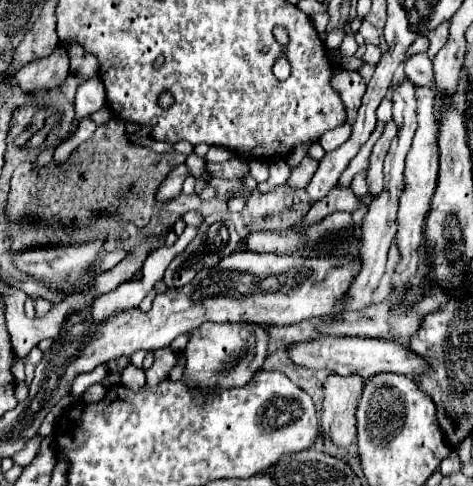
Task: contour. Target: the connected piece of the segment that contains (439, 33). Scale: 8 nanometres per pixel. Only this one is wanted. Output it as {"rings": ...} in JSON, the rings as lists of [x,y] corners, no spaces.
{"rings":[[[449,20],[441,22],[435,30],[429,32],[429,40],[431,40],[431,46],[427,50],[427,56],[433,60],[435,58],[435,52],[439,52],[439,48],[447,42],[447,34],[449,34]]]}

